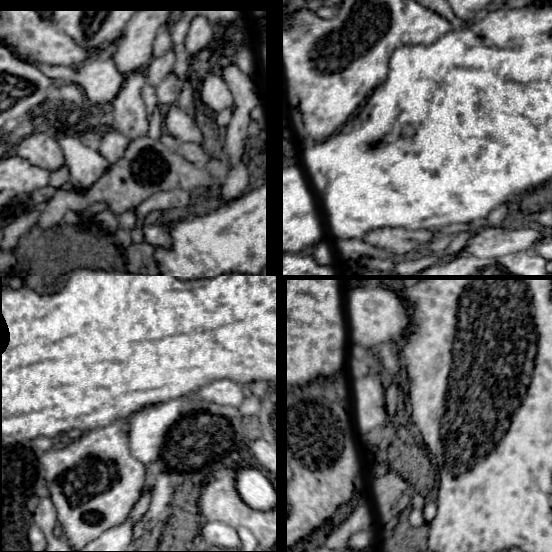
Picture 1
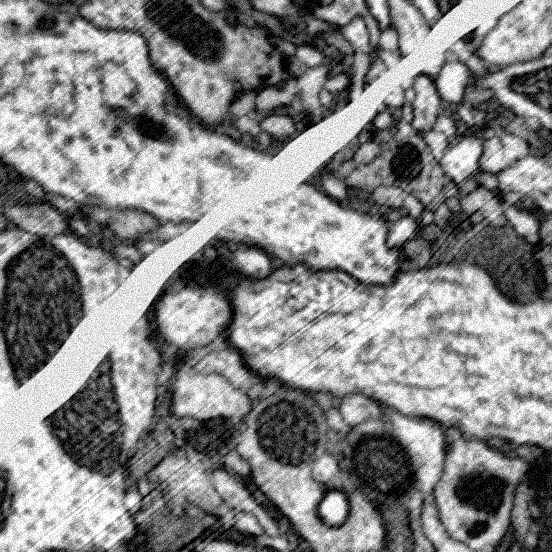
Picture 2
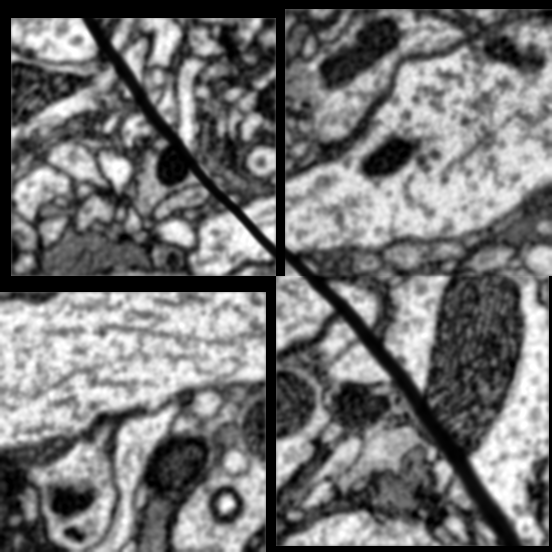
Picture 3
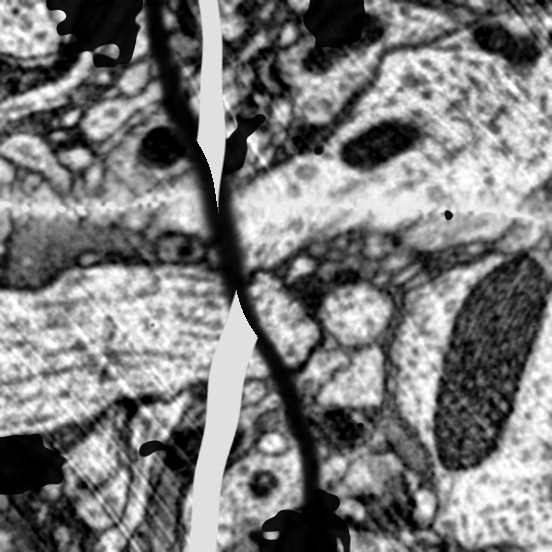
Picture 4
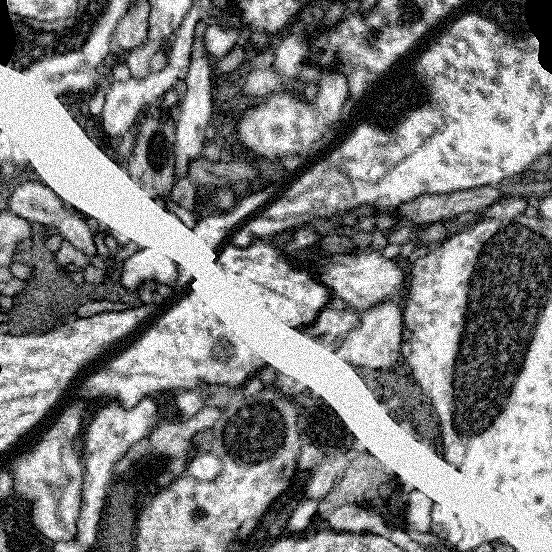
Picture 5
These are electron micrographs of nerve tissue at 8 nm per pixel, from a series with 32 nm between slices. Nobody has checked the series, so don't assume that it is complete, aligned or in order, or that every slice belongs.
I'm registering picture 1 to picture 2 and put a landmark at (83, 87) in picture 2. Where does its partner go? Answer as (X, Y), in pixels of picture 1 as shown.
(447, 105)

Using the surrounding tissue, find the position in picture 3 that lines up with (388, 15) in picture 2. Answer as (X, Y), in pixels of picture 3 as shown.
(156, 49)

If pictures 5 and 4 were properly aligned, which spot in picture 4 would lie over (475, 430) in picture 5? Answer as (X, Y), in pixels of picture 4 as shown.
(465, 463)

